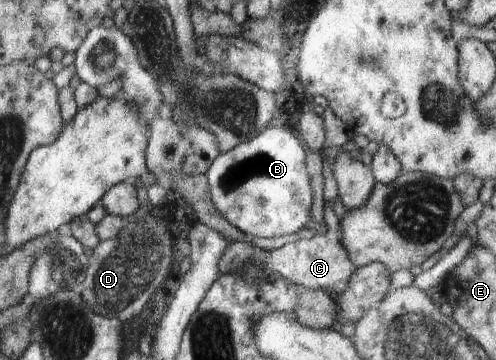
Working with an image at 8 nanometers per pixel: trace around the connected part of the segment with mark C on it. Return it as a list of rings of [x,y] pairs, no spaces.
[[[324,233],[314,235],[310,239],[284,244],[271,251],[260,249],[244,241],[230,243],[220,257],[219,274],[232,273],[235,269],[240,269],[249,263],[257,265],[262,274],[279,274],[284,280],[292,281],[302,288],[332,291],[336,292],[337,296],[344,290],[355,269],[349,259],[349,253],[341,245],[340,240]]]

